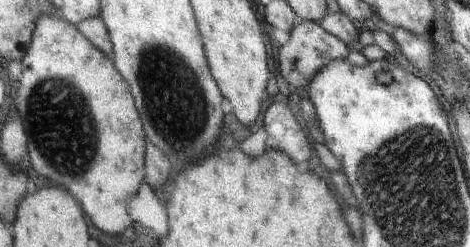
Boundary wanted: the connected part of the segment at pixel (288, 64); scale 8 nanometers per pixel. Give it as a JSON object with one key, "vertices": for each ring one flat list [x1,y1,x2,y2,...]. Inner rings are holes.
{"vertices":[[297,20,290,31,288,45,280,49,279,67,281,75,293,87,308,87,322,68,327,68,329,64,337,60,347,59,349,52,350,49,346,43,330,34,324,26,317,22]]}

